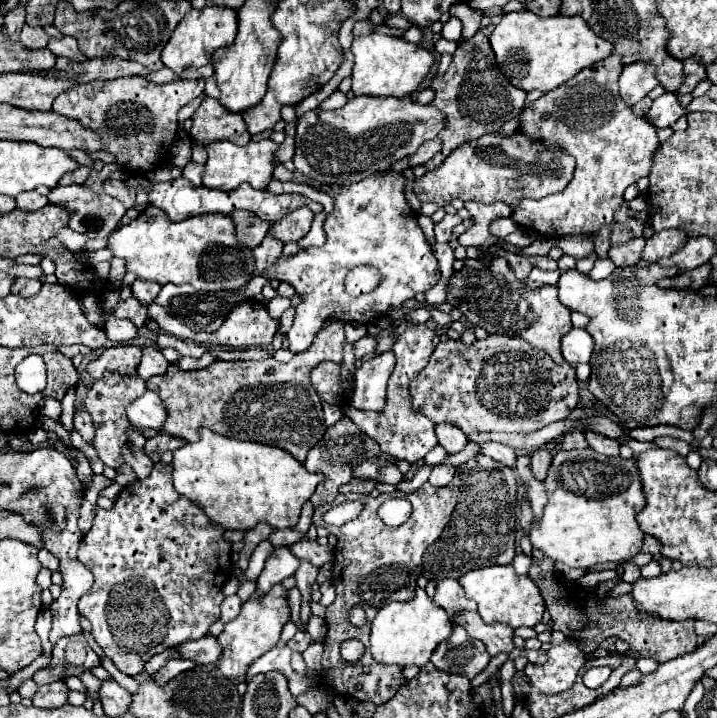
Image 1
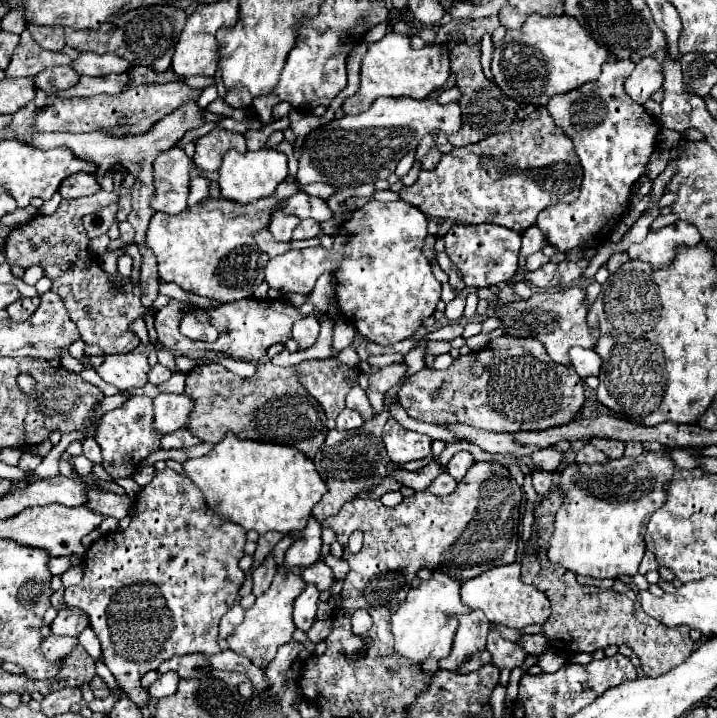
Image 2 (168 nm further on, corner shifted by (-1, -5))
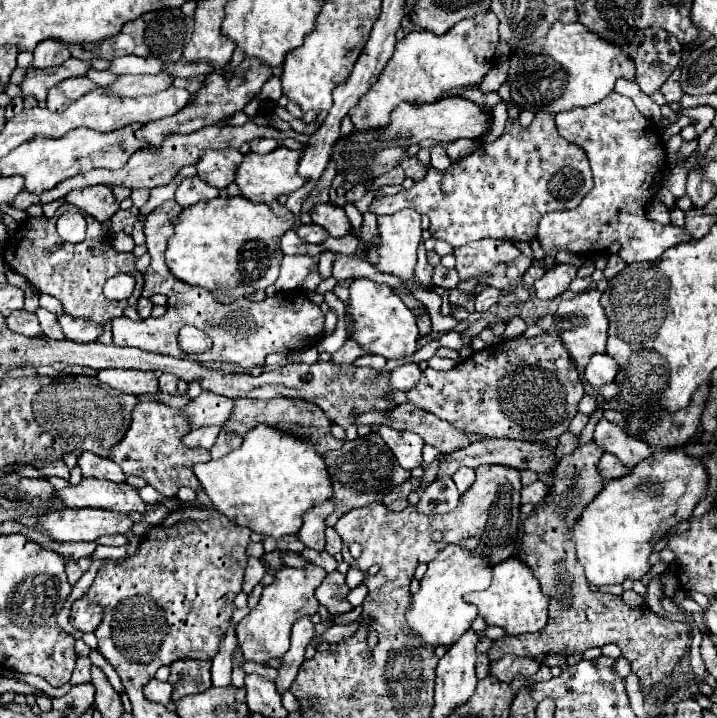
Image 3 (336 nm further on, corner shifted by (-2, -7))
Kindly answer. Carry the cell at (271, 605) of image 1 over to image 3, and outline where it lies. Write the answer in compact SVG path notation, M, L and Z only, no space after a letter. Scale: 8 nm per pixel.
M307 563L307 569L283 567L275 575L275 581L263 589L257 607L237 625L237 639L247 661L265 663L271 657L283 657L287 653L293 623L305 615L315 615L319 611L319 603L315 601L313 591L319 587L325 575L327 571L313 563Z

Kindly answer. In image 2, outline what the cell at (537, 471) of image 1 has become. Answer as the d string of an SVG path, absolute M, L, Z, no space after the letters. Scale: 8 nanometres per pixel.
M534 471L532 473L532 483L538 495L546 495L552 487L552 473L550 471Z

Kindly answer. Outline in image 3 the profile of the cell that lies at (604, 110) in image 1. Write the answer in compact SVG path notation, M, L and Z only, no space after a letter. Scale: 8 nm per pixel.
M611 93L603 99L603 103L563 111L555 115L555 127L563 139L585 149L593 169L595 187L587 193L579 207L543 215L539 221L537 241L545 253L551 249L599 253L615 241L621 245L621 259L625 263L633 263L655 261L665 249L691 241L691 235L683 227L659 225L645 215L645 203L649 203L651 197L663 187L667 159L657 129L637 111L629 97Z

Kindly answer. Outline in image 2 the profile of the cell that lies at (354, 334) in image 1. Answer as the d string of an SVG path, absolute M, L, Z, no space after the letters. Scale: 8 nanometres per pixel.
M336 321L334 325L334 349L336 351L342 351L346 349L352 341L354 341L354 335L356 335L356 327L350 325L350 321Z

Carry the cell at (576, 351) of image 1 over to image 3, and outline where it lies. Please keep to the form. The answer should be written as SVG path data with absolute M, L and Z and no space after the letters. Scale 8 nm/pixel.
M593 355L589 365L585 367L585 379L593 387L601 387L605 383L613 383L617 373L619 373L619 365L609 355Z

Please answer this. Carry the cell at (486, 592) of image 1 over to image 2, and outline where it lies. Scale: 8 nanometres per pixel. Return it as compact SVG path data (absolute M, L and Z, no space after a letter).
M504 565L498 569L490 569L470 581L462 583L460 589L462 603L470 609L482 609L486 619L494 625L504 625L504 627L514 627L514 629L524 629L534 623L546 623L550 617L550 601L548 597L534 589L532 585L526 585L520 577L520 565Z

